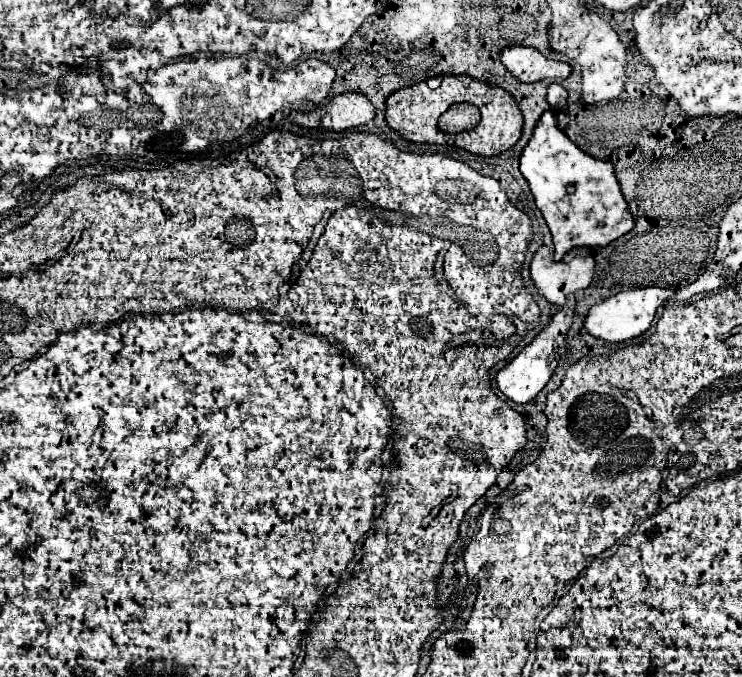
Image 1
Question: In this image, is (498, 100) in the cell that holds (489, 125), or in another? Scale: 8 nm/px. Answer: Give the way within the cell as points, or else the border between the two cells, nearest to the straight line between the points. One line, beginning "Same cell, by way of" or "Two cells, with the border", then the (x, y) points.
Same cell, by way of (495, 112)

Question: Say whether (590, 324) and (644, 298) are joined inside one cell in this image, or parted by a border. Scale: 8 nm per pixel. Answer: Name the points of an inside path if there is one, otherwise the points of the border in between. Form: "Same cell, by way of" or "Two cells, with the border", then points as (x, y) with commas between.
Same cell, by way of (648, 302)

